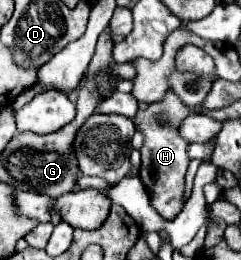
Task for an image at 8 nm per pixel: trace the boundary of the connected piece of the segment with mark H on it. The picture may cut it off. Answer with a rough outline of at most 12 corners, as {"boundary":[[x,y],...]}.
{"boundary":[[173,94],[139,110],[141,180],[151,206],[173,220],[183,208],[191,110]]}

